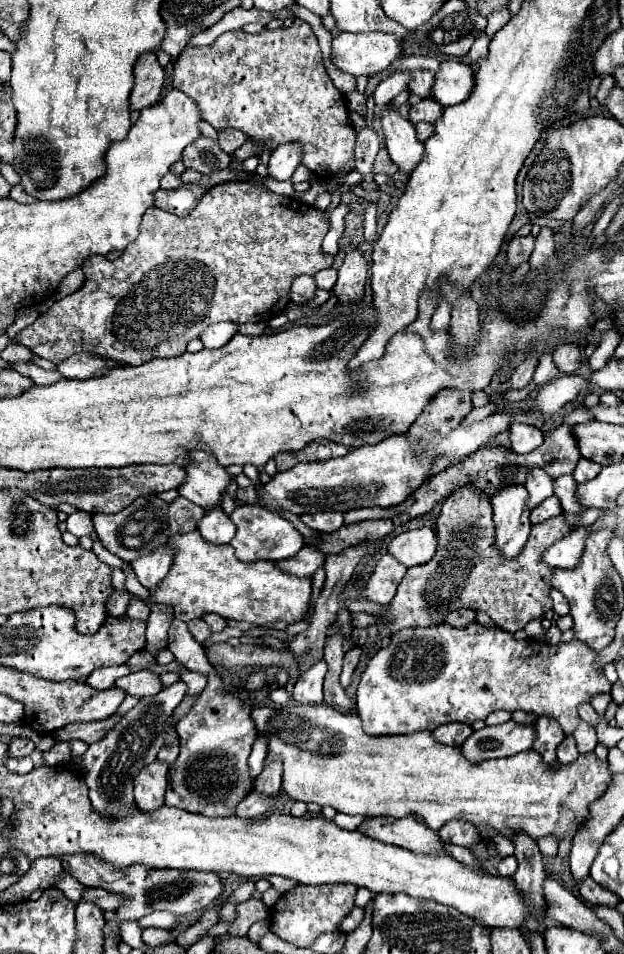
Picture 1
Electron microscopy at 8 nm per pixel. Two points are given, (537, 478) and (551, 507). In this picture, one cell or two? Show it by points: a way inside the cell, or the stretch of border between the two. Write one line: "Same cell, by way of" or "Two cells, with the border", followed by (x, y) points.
Two cells, with the border (531, 509), (534, 509), (538, 504), (540, 504), (540, 502), (543, 502), (545, 499), (548, 499), (550, 496), (553, 495)

